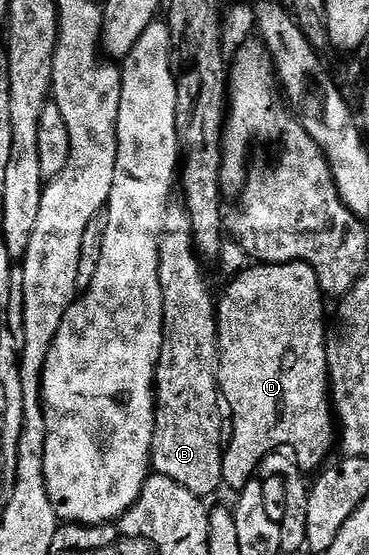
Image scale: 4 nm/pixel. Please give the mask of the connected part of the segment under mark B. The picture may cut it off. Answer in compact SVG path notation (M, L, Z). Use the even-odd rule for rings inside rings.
M182 206L167 208L166 230L162 233L162 241L160 242L160 286L162 287L162 305L164 306L164 326L162 327L164 342L160 350L158 369L154 375L156 407L154 409L154 441L150 451L150 463L157 475L172 478L172 482L180 482L180 486L184 486L192 494L209 498L217 488L221 489L223 487L222 457L224 455L224 441L227 439L228 425L231 423L232 417L228 402L218 388L218 317L216 315L216 300L215 297L210 297L210 288L206 285L206 276L202 273L202 267L204 267L203 261L199 257L198 249L194 246L194 231L192 230L190 215L186 213L185 207Z

